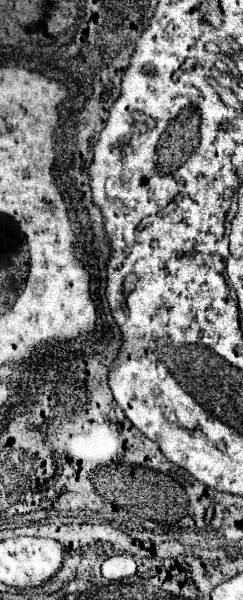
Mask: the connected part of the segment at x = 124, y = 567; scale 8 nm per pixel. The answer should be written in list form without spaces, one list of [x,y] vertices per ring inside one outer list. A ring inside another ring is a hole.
[[[122,554],[122,556],[112,556],[108,560],[104,560],[102,564],[102,576],[106,580],[124,580],[136,574],[136,562],[132,556]]]

